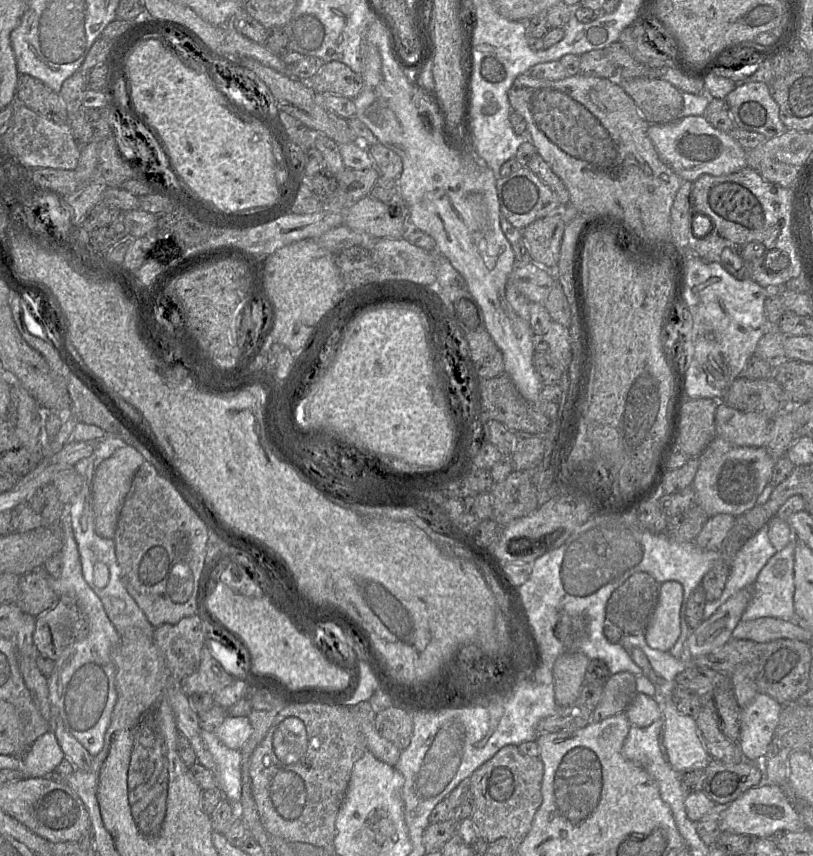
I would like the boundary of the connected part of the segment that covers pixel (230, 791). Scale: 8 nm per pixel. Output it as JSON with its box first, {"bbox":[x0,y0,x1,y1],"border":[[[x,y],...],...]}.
{"bbox":[202,730,242,804],"border":[[[202,730],[202,738],[216,764],[218,787],[231,803],[238,804],[242,793],[241,751],[225,746],[214,732]]]}

